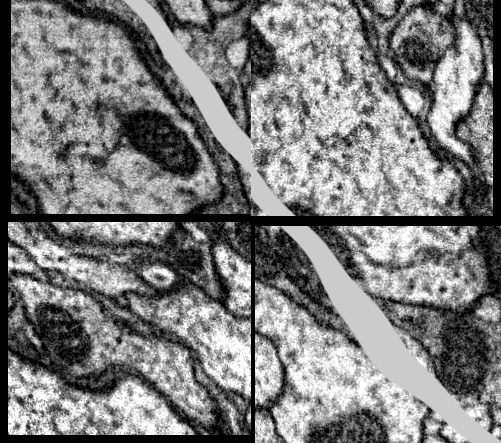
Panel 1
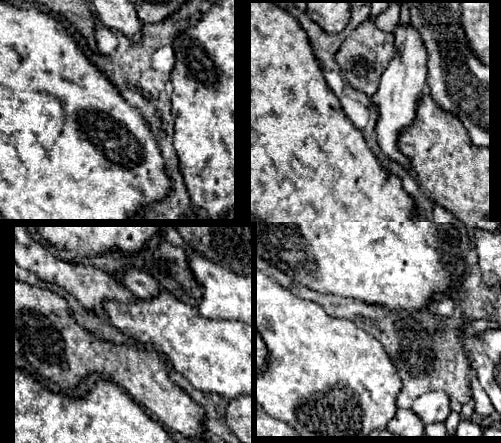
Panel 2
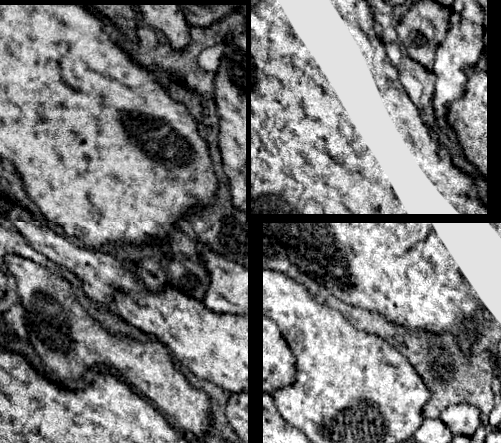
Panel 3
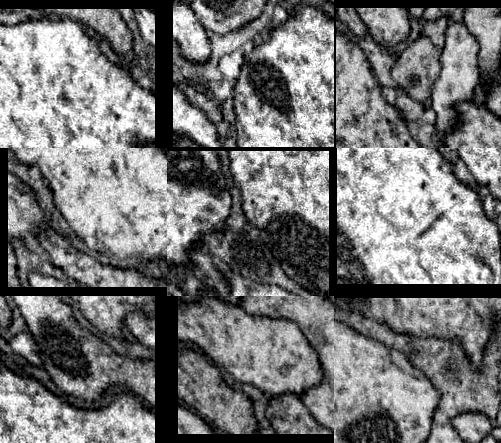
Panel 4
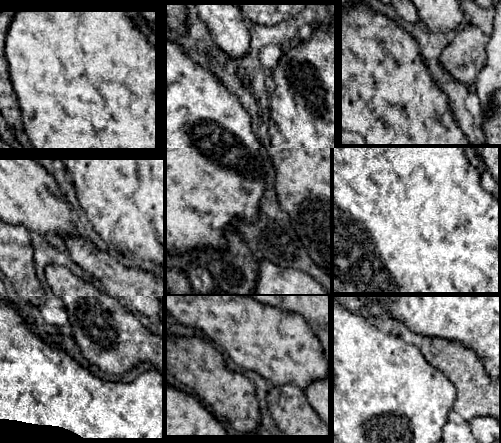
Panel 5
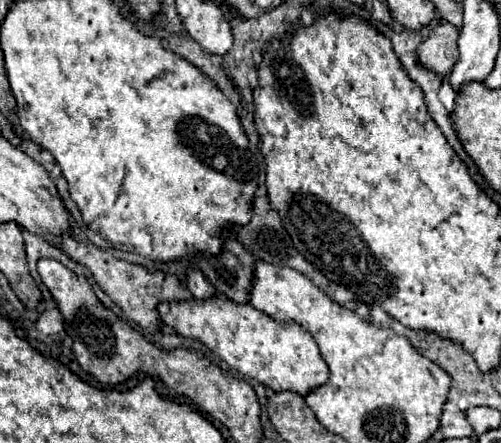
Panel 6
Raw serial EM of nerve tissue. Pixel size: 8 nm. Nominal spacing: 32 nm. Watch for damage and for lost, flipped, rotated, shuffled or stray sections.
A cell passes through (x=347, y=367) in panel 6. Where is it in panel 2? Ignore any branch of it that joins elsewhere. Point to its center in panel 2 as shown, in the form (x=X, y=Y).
(x=333, y=383)

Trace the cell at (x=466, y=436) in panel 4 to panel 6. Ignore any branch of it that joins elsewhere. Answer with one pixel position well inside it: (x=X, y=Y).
(x=481, y=419)

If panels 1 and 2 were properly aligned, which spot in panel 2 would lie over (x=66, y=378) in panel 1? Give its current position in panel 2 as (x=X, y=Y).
(x=40, y=378)

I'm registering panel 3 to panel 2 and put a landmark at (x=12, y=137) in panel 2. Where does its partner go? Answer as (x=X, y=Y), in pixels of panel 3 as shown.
(x=49, y=135)

